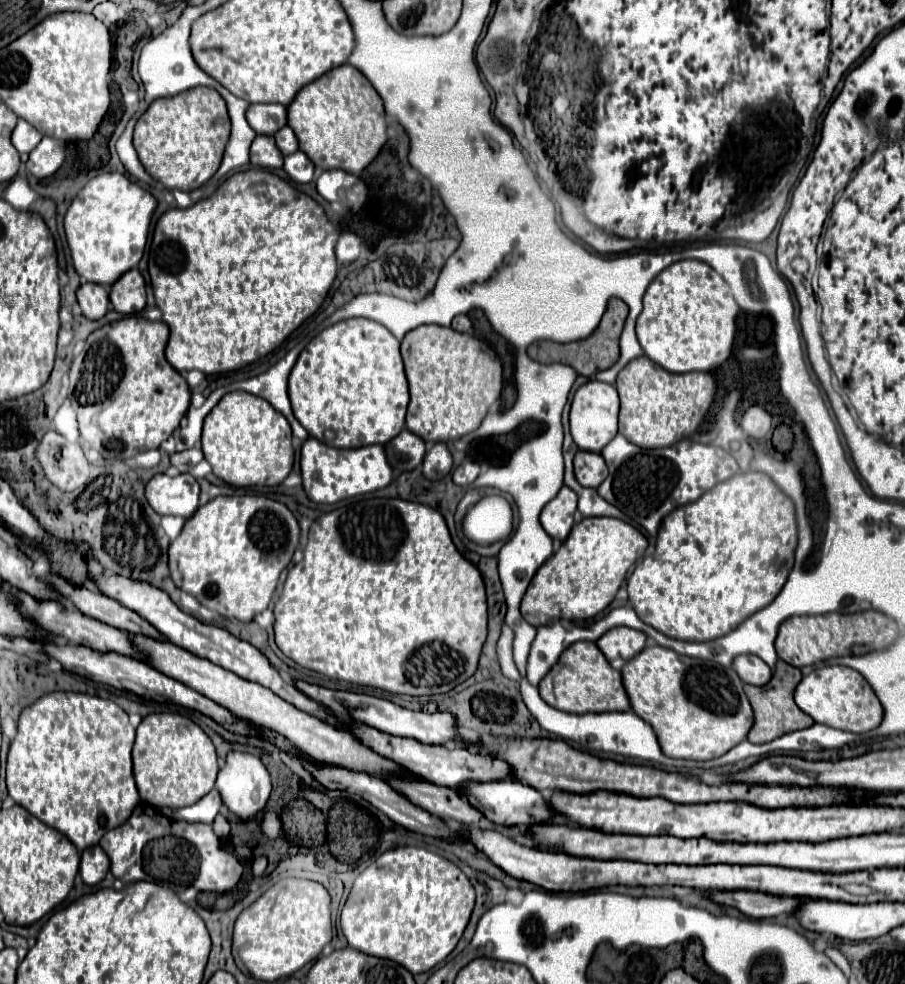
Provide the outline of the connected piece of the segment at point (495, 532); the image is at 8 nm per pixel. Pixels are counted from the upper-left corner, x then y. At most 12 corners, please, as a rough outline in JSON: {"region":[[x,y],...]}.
{"region":[[485,496],[463,520],[477,544],[505,540],[511,506],[503,496]]}

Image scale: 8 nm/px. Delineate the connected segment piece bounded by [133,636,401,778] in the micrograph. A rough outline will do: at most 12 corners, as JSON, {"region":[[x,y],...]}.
{"region":[[133,636],[153,668],[289,738],[319,762],[401,768],[269,688],[171,642]]}

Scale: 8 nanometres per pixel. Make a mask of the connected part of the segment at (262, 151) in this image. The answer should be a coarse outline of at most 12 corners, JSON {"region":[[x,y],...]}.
{"region":[[257,136],[251,164],[281,168],[283,154],[273,136]]}

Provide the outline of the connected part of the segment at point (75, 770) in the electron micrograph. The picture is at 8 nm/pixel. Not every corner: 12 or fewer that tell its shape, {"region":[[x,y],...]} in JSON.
{"region":[[115,702],[21,712],[9,796],[79,852],[141,802]]}

